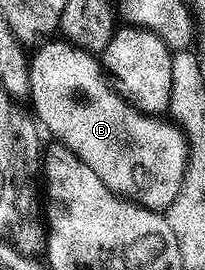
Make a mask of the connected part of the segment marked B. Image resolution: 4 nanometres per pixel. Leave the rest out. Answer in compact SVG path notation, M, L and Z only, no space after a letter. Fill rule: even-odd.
M47 41L29 56L30 61L30 98L29 106L34 106L33 114L43 128L54 134L53 138L72 149L110 191L139 203L150 211L165 212L176 201L180 185L186 172L186 138L173 122L146 115L137 111L114 90L102 64L89 51L73 47L65 41Z

